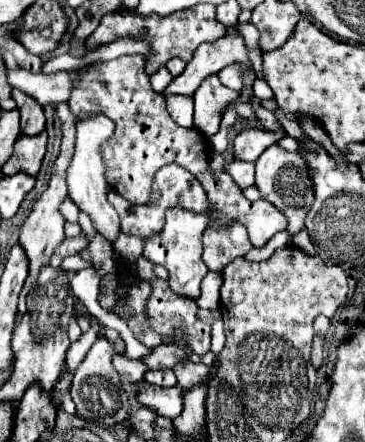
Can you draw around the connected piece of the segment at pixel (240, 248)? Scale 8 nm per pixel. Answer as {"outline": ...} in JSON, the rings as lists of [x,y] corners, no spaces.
{"outline":[[[213,221],[205,231],[203,245],[203,261],[213,271],[221,271],[227,263],[243,257],[251,249],[247,229],[241,223],[221,225],[219,221]]]}

